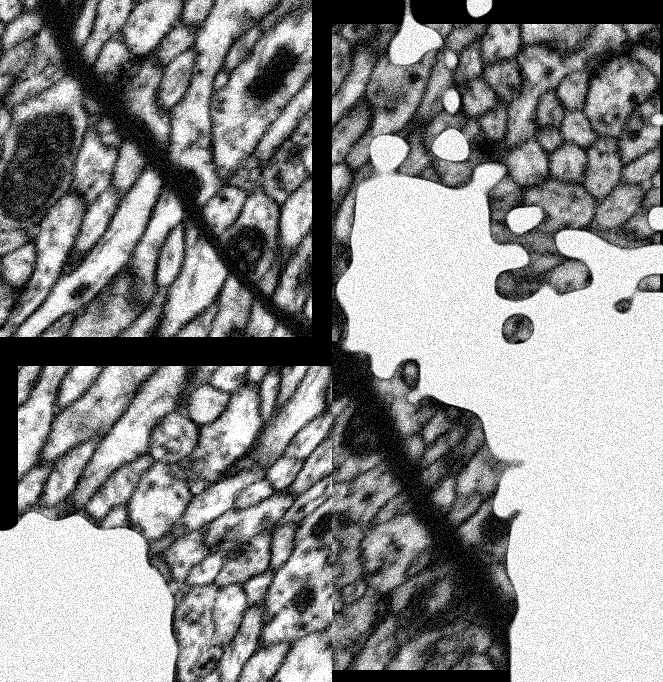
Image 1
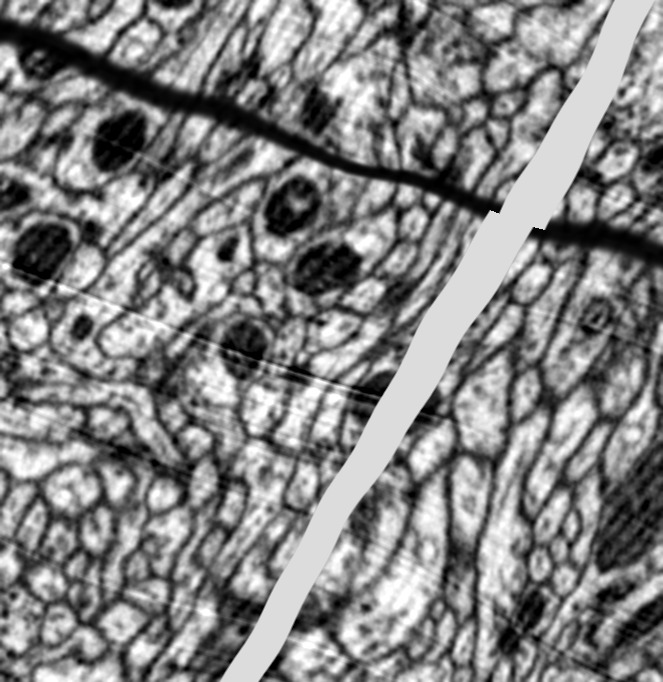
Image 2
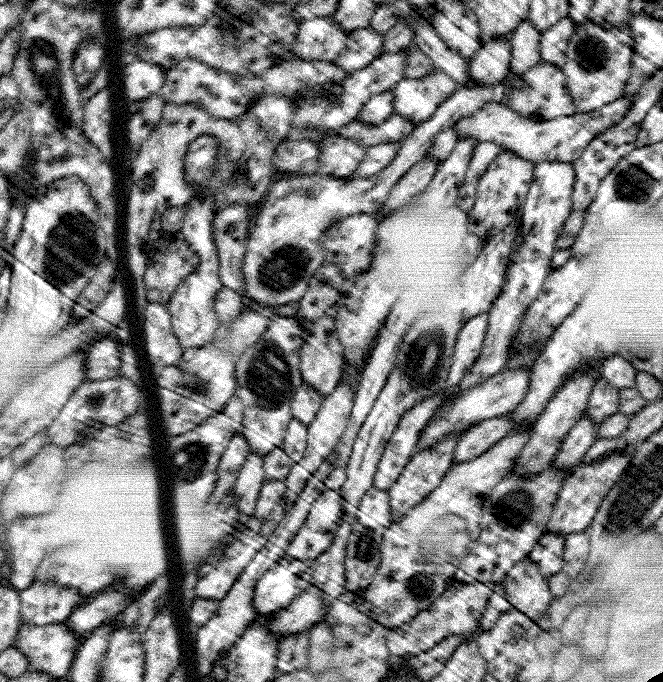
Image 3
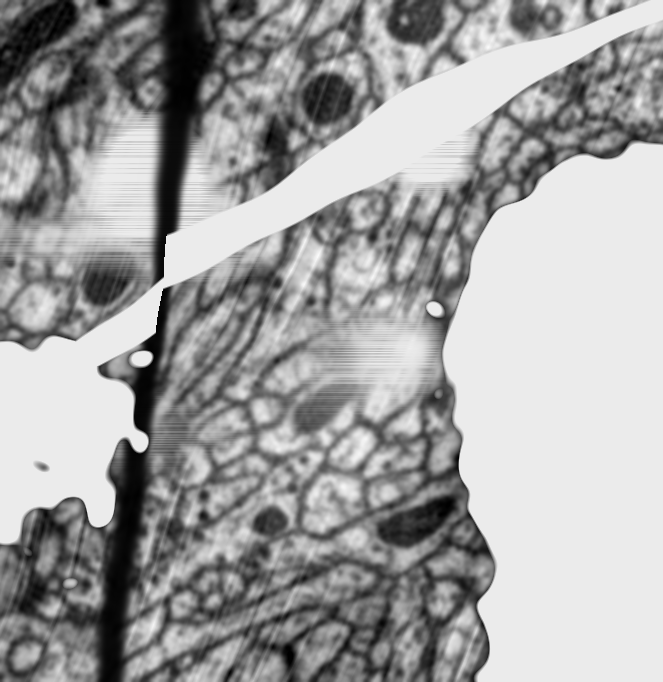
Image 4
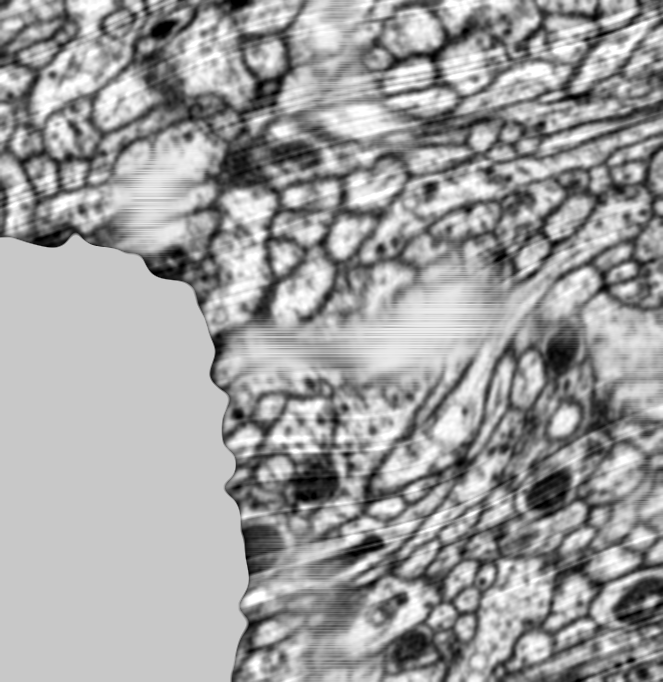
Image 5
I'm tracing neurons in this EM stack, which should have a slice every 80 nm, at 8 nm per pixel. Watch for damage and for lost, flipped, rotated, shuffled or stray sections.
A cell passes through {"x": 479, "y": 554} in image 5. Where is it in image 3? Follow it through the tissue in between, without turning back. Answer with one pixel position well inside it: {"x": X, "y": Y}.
{"x": 515, "y": 513}

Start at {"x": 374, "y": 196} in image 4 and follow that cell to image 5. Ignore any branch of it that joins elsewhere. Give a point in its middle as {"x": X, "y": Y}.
{"x": 272, "y": 472}

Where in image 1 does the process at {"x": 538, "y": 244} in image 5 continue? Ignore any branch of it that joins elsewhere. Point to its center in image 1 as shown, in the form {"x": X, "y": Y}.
{"x": 230, "y": 437}

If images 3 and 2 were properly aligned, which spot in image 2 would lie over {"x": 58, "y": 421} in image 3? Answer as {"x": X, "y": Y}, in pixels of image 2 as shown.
{"x": 243, "y": 91}

